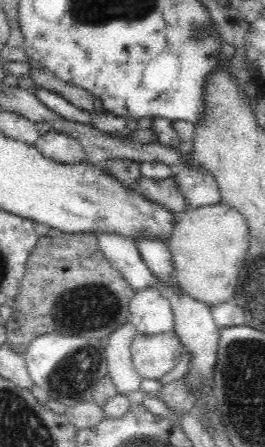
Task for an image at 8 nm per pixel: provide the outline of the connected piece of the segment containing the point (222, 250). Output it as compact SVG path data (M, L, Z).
M218 202L187 209L175 217L175 225L165 242L171 250L177 282L183 292L209 307L233 301L249 247L249 228L243 214Z

